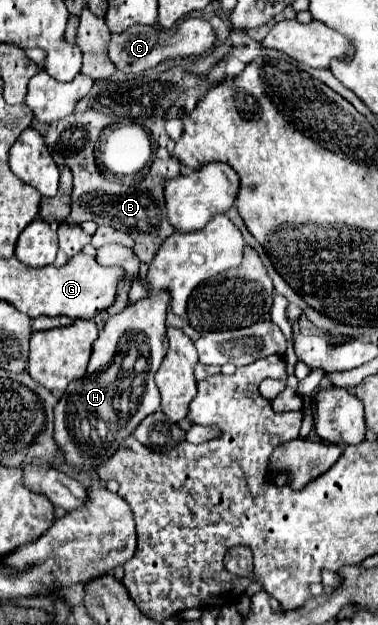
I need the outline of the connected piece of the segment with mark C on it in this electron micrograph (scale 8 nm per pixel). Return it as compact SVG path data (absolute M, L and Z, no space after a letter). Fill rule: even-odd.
M197 17L185 19L179 25L179 29L173 33L165 33L161 29L147 27L147 25L133 25L127 31L123 31L121 35L111 35L109 59L123 73L141 73L145 69L157 67L167 57L199 55L199 53L211 49L213 43L215 43L215 31L211 29L209 23L205 23L205 19L197 19Z

